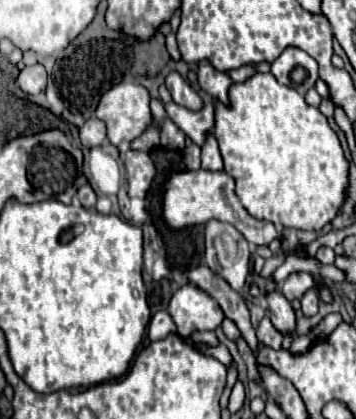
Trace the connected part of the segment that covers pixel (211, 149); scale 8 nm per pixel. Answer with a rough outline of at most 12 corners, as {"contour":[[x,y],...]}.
{"contour":[[213,133],[201,145],[201,167],[219,171],[223,159]]}

